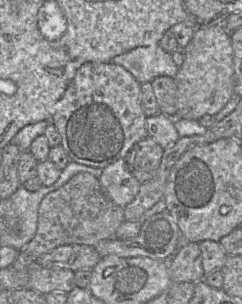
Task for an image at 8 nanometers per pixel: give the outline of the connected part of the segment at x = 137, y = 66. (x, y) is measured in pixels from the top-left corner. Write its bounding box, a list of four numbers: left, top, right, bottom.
[111,44,179,84]

